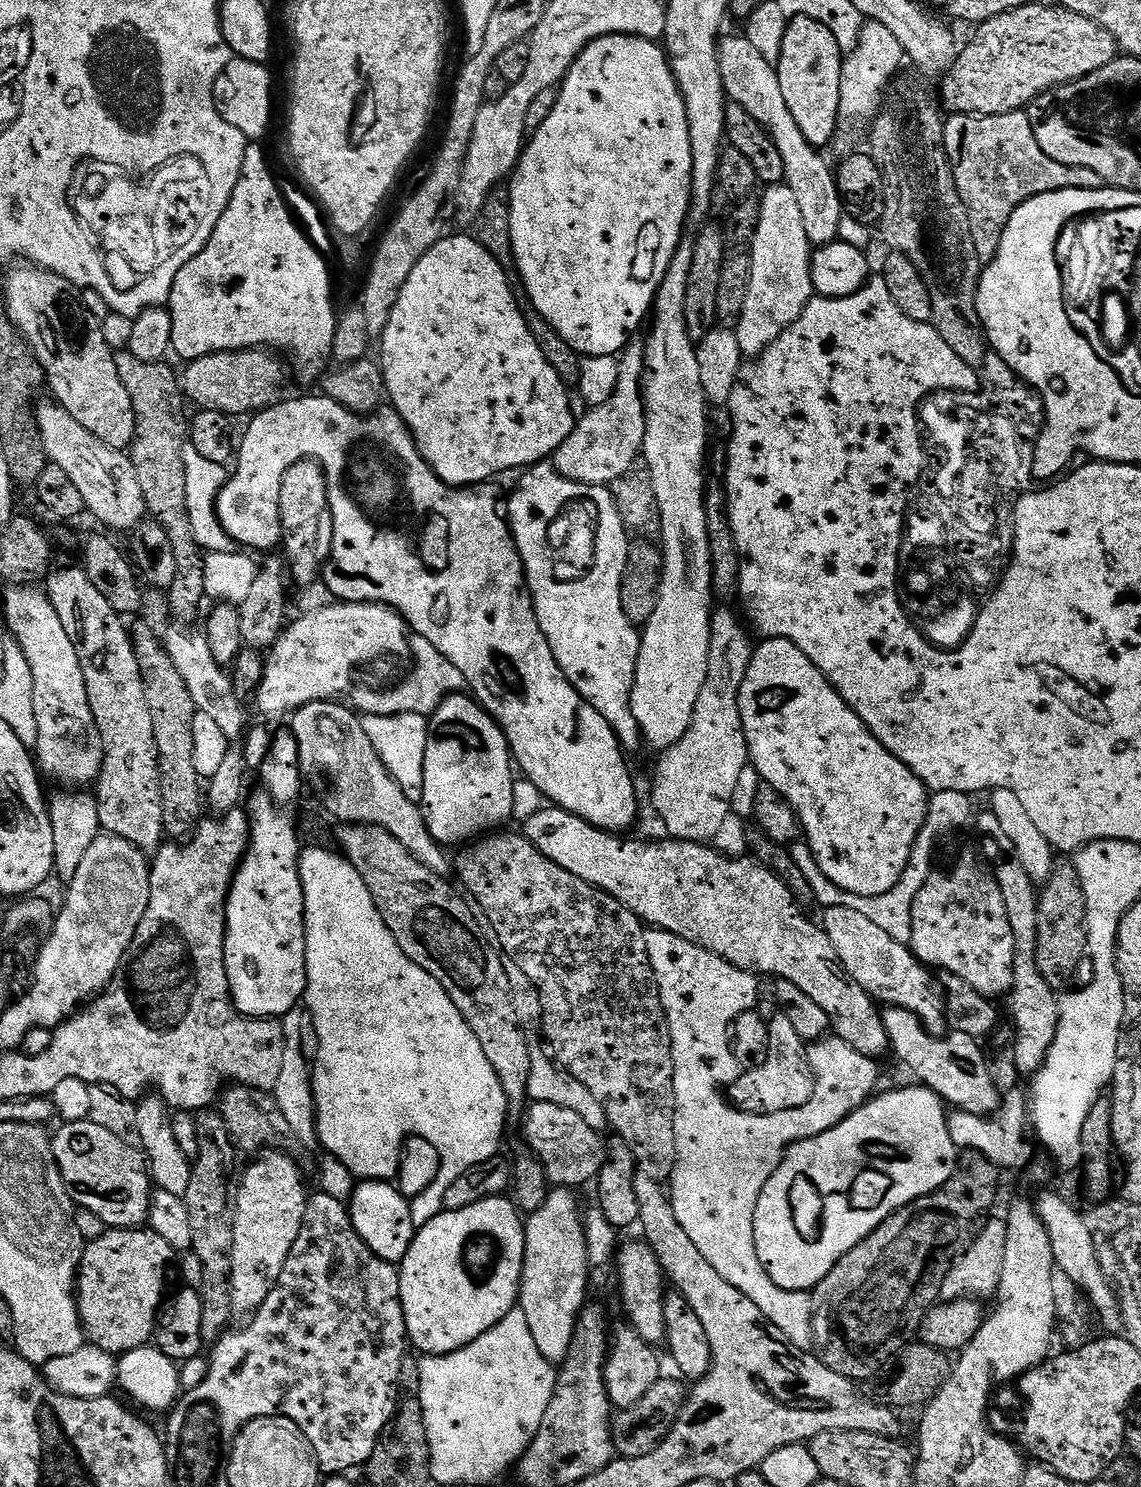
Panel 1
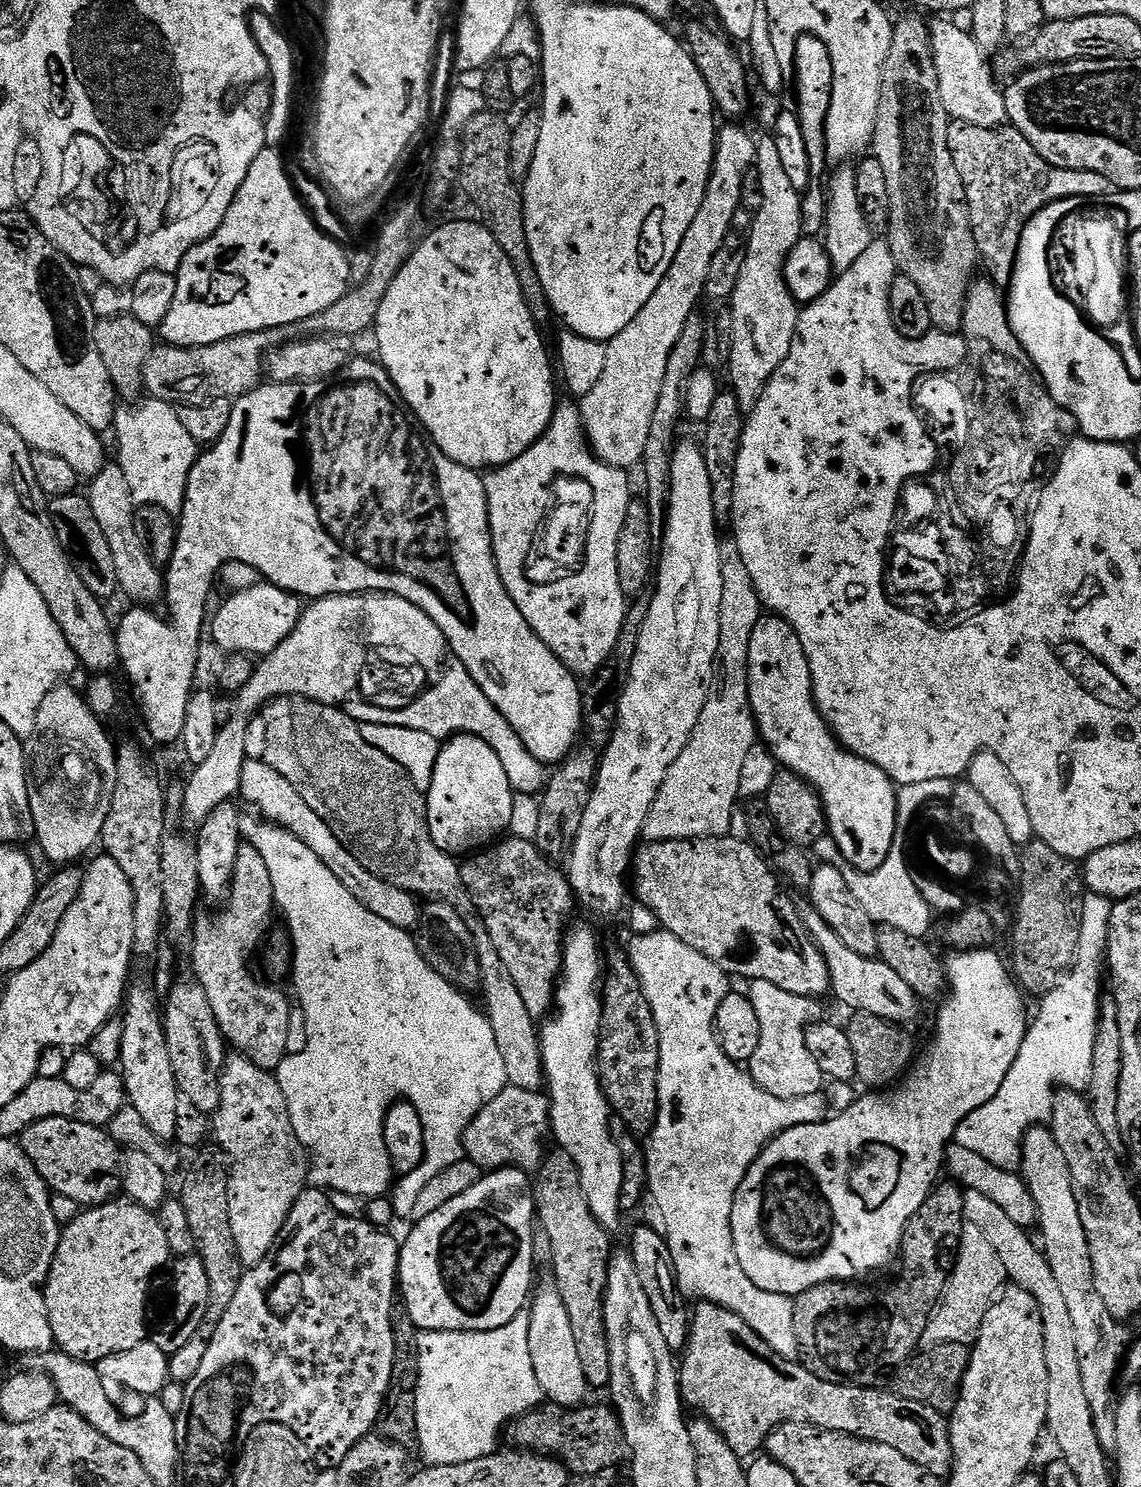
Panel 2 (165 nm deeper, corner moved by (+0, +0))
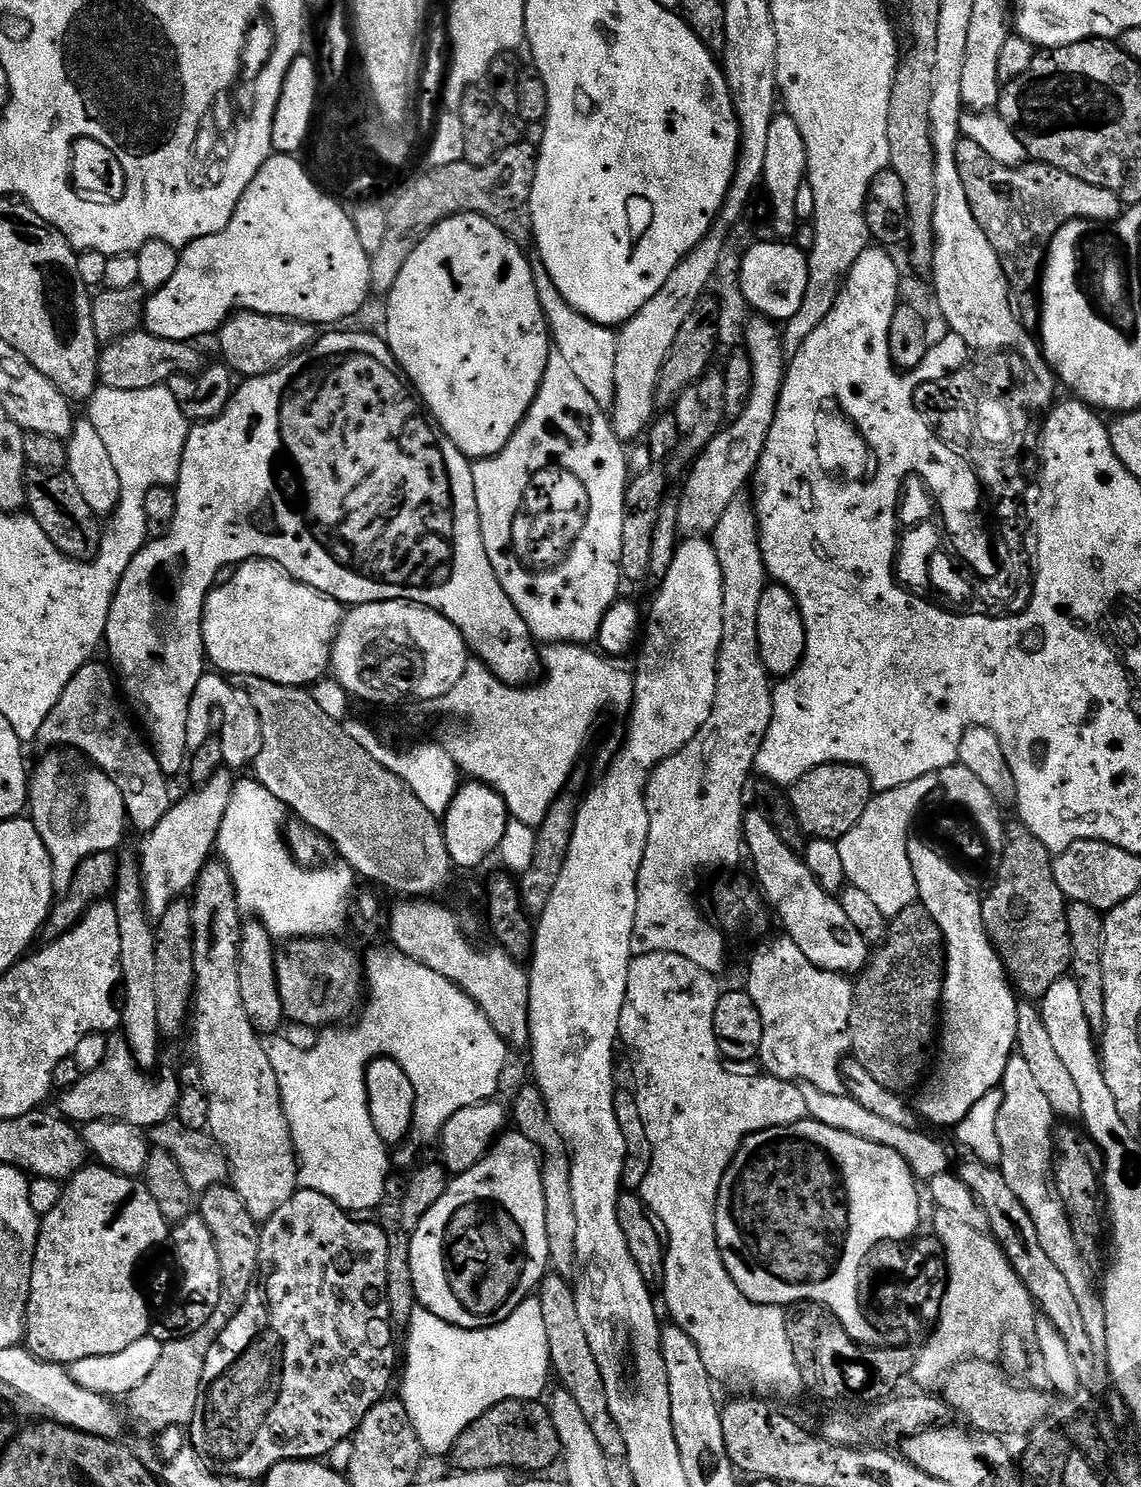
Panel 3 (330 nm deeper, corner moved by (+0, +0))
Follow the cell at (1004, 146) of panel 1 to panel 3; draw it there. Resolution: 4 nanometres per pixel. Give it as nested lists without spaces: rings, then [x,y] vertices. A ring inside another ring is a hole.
[[[960,139],[956,144],[956,165],[962,178],[962,186],[966,186],[966,198],[970,198],[970,210],[974,210],[974,218],[978,218],[978,226],[990,238],[990,246],[1000,255],[1002,270],[1008,283],[1010,310],[1014,310],[1014,318],[1024,328],[1036,330],[1040,327],[1040,302],[1037,288],[1040,283],[1042,269],[1046,259],[1048,241],[1060,227],[1071,220],[1094,220],[1111,222],[1120,219],[1122,202],[1118,194],[1106,190],[1102,186],[1090,186],[1090,182],[1082,182],[1082,178],[1074,178],[1074,174],[1066,174],[1066,170],[1058,170],[1049,164],[1025,162],[1018,168],[1002,166],[994,162],[978,146],[978,142]]]

